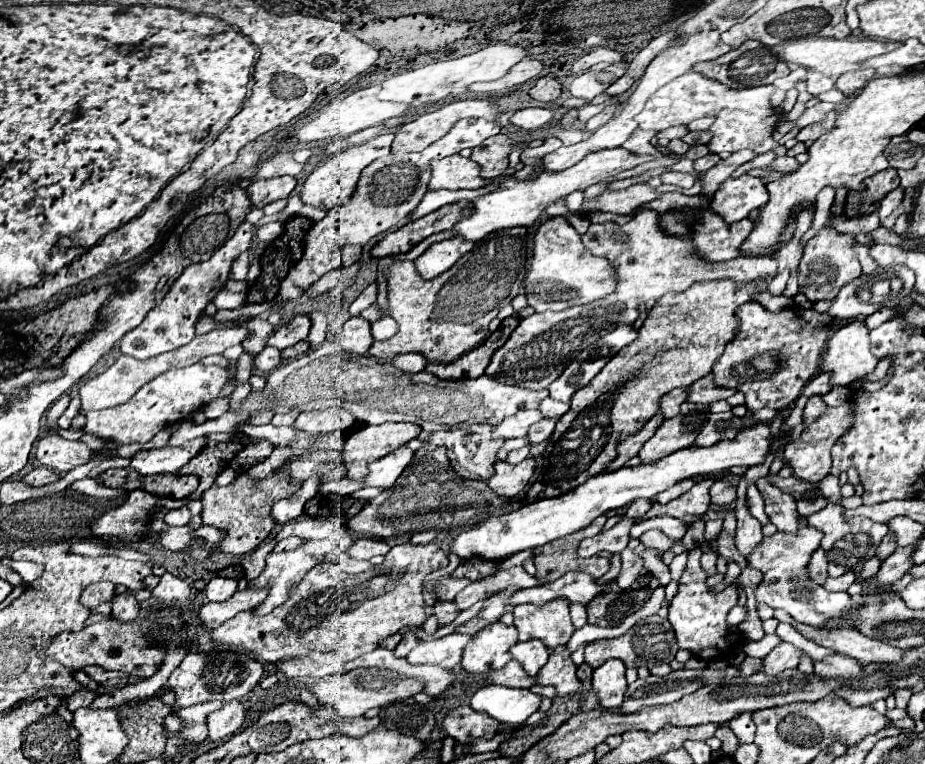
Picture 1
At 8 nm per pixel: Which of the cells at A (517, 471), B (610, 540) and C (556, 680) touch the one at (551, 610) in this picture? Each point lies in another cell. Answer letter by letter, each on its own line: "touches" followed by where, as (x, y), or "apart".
A: apart
B: apart
C: touches (556, 648)

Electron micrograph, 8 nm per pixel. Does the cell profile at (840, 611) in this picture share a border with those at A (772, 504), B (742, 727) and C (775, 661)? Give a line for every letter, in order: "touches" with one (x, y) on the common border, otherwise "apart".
A: touches (792, 532)
B: apart
C: apart

